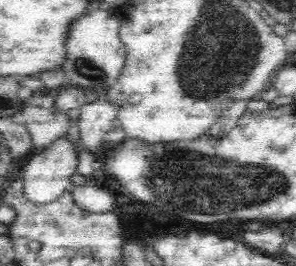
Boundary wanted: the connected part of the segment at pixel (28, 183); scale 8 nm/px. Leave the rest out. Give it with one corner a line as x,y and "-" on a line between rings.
66,135
56,138
52,144
35,151
32,158
20,168
23,178
24,196
34,204
54,202
72,184
70,178
76,173
78,153
84,149
81,139
73,142

